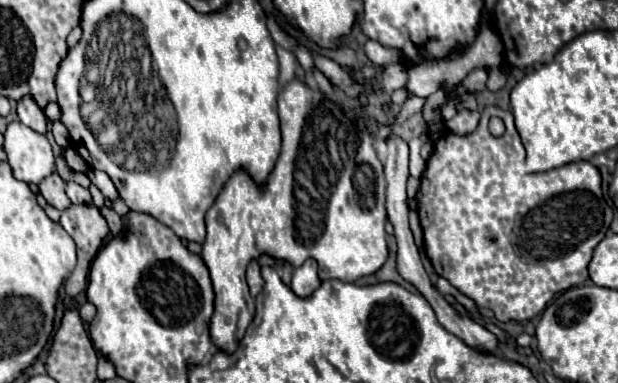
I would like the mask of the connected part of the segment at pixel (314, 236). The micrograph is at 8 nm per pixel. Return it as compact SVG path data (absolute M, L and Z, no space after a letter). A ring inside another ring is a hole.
M293 78L281 92L279 92L279 118L281 118L281 134L283 134L283 146L277 158L277 164L273 168L273 172L269 174L269 178L265 180L265 184L255 184L255 180L245 172L245 170L237 170L233 172L233 176L227 180L225 188L221 190L221 194L217 196L215 204L209 208L205 222L207 222L207 238L203 244L203 260L211 272L211 280L213 280L213 288L215 288L215 314L211 318L211 338L213 344L225 352L233 352L239 344L239 340L243 338L249 322L253 320L253 312L255 312L255 300L247 294L247 284L245 280L239 280L239 274L245 274L245 266L249 264L249 226L255 228L255 248L257 254L275 254L275 258L283 258L293 266L301 266L307 258L317 258L319 268L321 268L321 280L329 280L329 278L337 278L343 282L355 282L361 276L373 274L377 272L385 260L387 260L387 234L385 234L385 220L387 220L387 210L385 210L385 176L383 176L383 164L377 158L377 152L373 148L373 136L369 130L365 130L365 122L363 118L359 118L357 114L349 114L341 104L335 104L333 100L329 100L319 88L311 88L307 82ZM233 258L237 258L237 270L233 270Z

